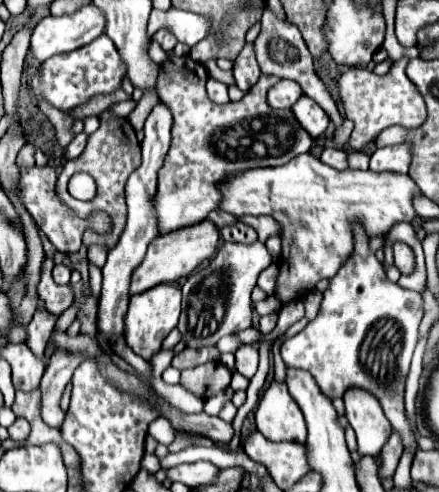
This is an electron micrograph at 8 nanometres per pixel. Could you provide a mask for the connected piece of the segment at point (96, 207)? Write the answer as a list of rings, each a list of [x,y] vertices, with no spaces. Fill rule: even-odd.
[[[100,113],[100,127],[96,133],[92,133],[88,137],[88,145],[84,149],[84,153],[78,159],[66,161],[66,165],[62,167],[62,173],[58,175],[56,181],[56,195],[60,197],[60,201],[76,215],[76,217],[88,217],[90,211],[106,211],[112,219],[112,231],[108,235],[96,235],[94,231],[86,231],[82,237],[82,243],[86,247],[90,245],[102,245],[106,249],[112,249],[118,243],[118,237],[124,231],[124,223],[126,223],[126,201],[124,201],[124,187],[126,181],[130,177],[130,173],[134,173],[140,167],[142,155],[140,155],[140,143],[136,139],[136,133],[132,129],[132,125],[122,119],[122,117],[114,117],[110,113]],[[74,173],[88,173],[94,177],[96,185],[98,185],[98,193],[92,201],[78,201],[74,197],[70,197],[68,193],[68,181]]]

